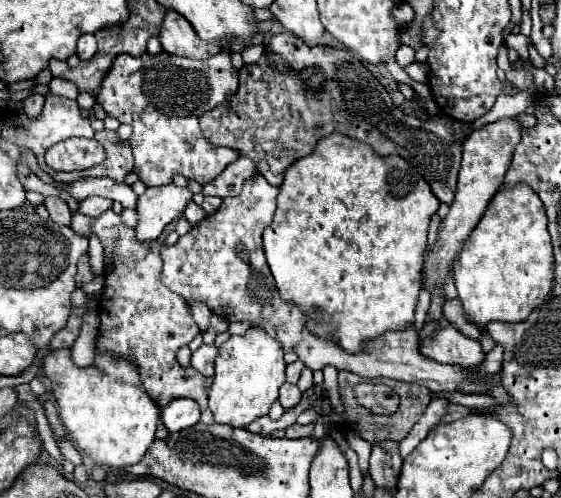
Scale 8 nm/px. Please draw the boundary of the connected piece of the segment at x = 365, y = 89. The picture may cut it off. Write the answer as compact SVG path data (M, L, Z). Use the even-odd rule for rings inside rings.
M292 33L274 35L264 47L262 57L256 63L244 65L240 69L240 87L232 95L228 107L220 105L200 117L200 129L212 145L238 149L244 157L250 157L258 165L258 173L262 173L270 185L282 185L284 173L292 165L292 161L310 155L316 147L316 141L332 133L342 133L346 137L368 143L378 155L400 155L402 159L412 163L442 203L454 199L458 181L462 143L456 141L454 135L466 137L470 133L468 127L470 123L454 121L446 115L428 119L406 115L392 103L388 91L366 69L358 55L324 45L308 47Z

